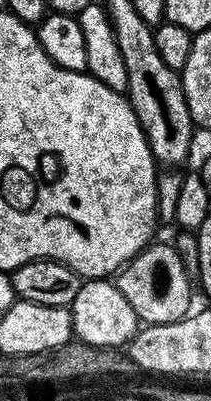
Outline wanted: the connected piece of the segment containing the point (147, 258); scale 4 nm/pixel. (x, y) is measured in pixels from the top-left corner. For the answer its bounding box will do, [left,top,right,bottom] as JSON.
[114,243,194,325]

